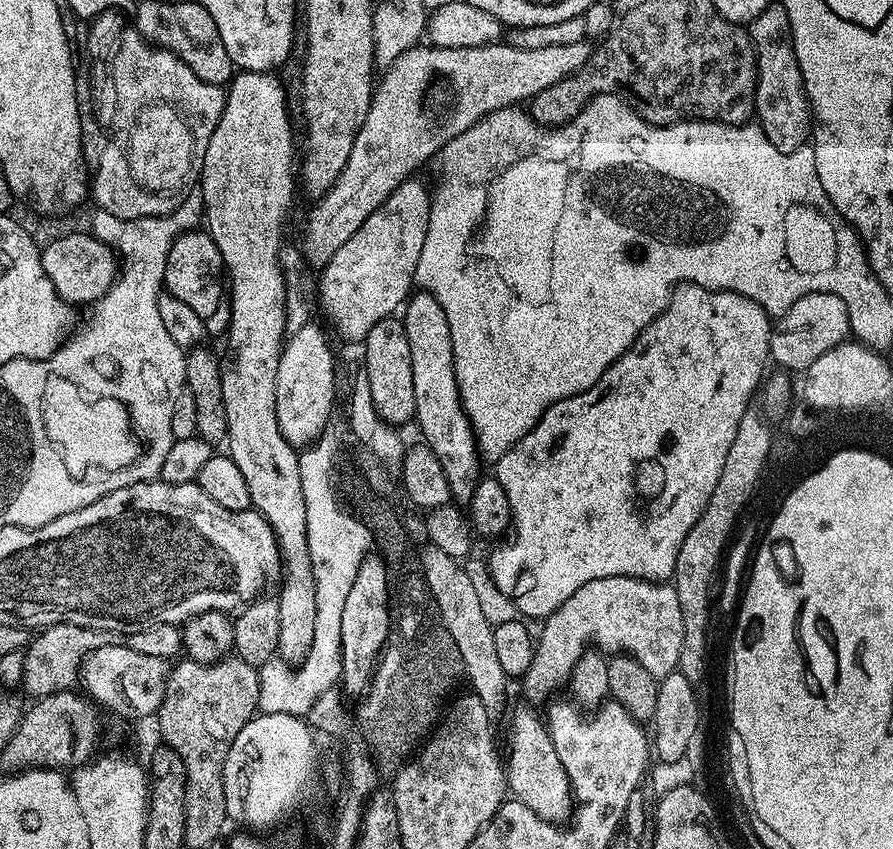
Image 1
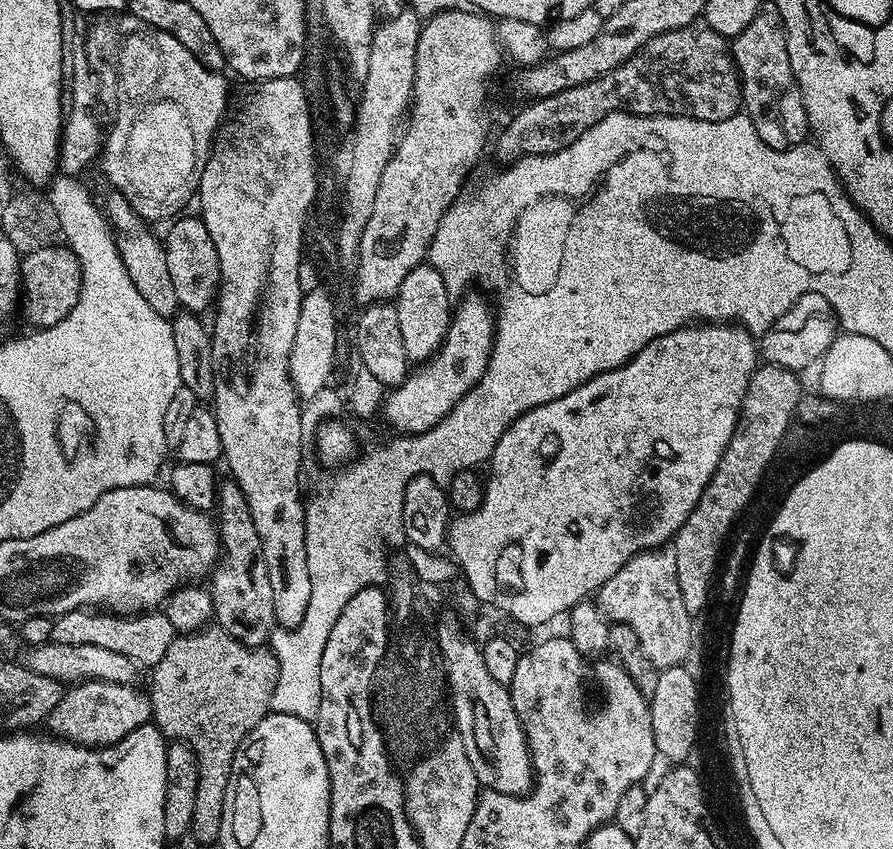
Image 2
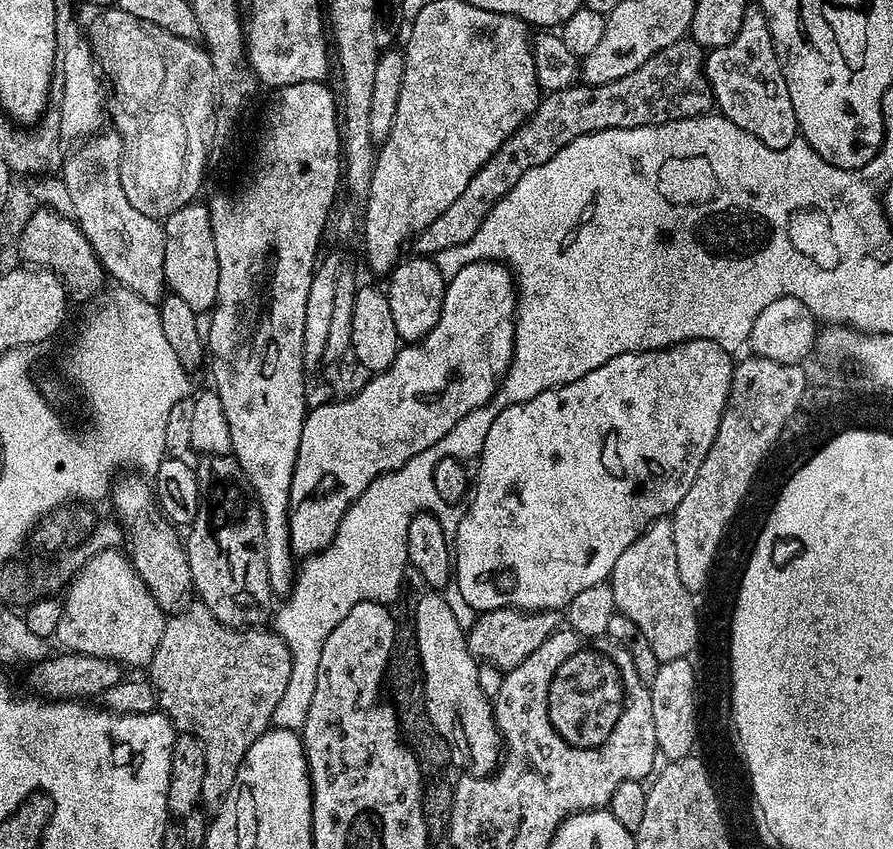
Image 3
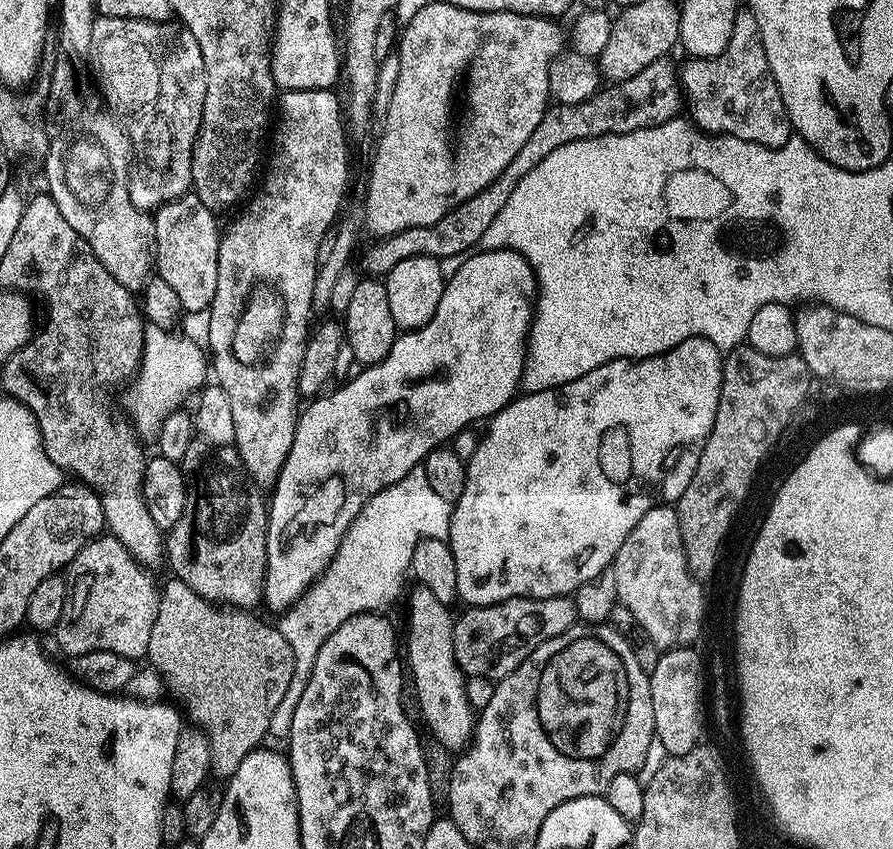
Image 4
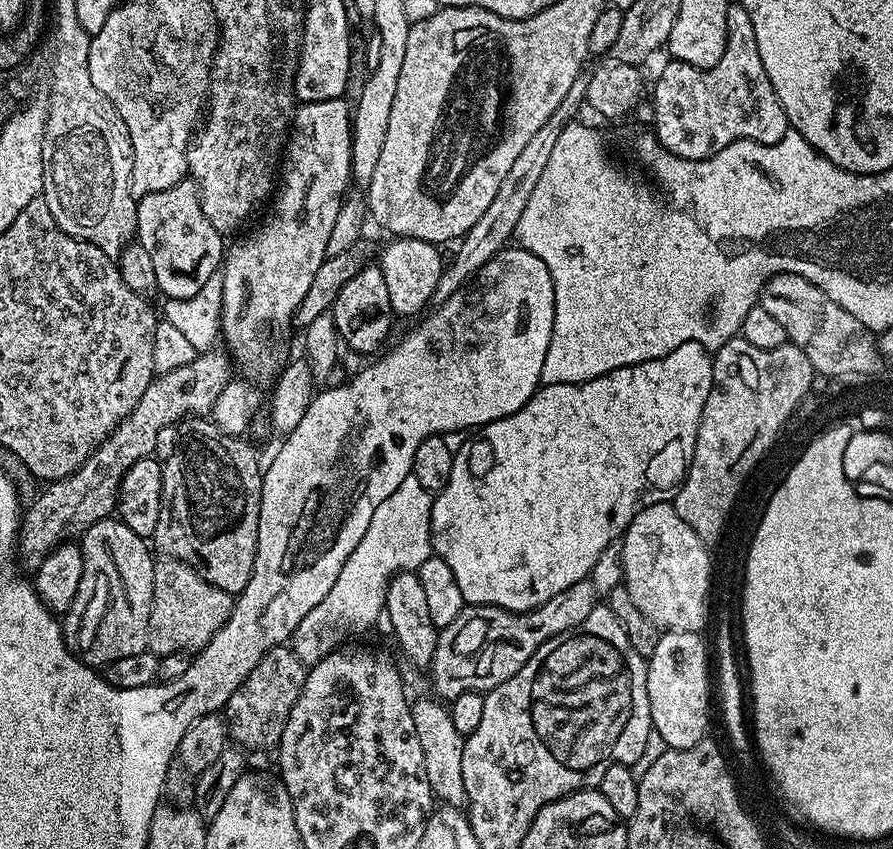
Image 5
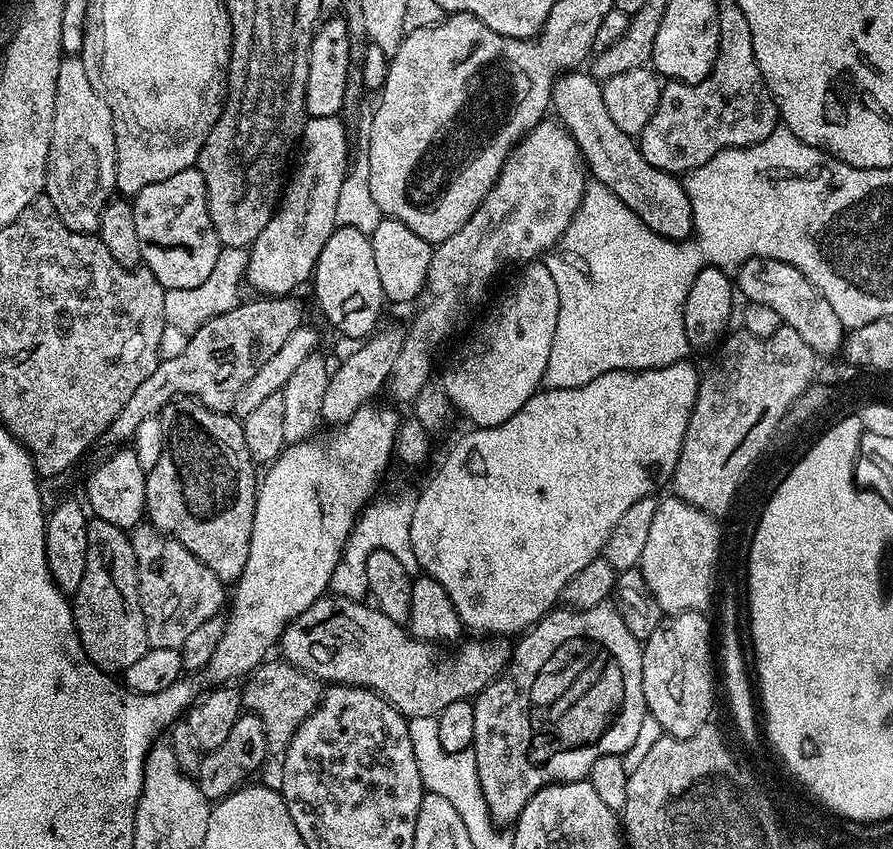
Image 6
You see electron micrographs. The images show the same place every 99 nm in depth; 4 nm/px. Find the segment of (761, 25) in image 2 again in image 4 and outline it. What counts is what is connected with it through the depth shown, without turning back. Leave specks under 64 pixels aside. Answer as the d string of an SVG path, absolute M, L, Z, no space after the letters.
M737 8L734 30L722 54L708 60L688 58L685 61L684 68L682 64L678 72L678 84L686 97L687 115L700 132L712 136L733 136L767 148L780 148L794 135L782 94L778 94L778 82L774 82L770 62L766 62L758 18L754 18L751 8Z

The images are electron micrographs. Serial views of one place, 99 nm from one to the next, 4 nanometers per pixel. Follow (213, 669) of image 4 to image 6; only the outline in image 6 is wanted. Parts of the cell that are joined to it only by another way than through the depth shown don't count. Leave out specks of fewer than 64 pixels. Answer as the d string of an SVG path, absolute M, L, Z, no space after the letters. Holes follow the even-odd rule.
M141 522L131 529L130 539L136 559L136 589L140 595L140 609L144 615L148 643L154 648L180 649L186 634L190 634L194 626L198 626L206 618L217 615L221 611L220 606L223 602L225 605L226 602L225 585L202 561L194 558L194 554L186 550L186 546L182 546L170 536L165 536L163 532L147 522ZM269 659L257 666L243 681L242 704L251 715L258 716L264 727L264 737L268 743L269 753L280 754L287 748L296 727L316 709L322 695L321 681L304 672L301 668ZM280 663L280 664L279 664Z

